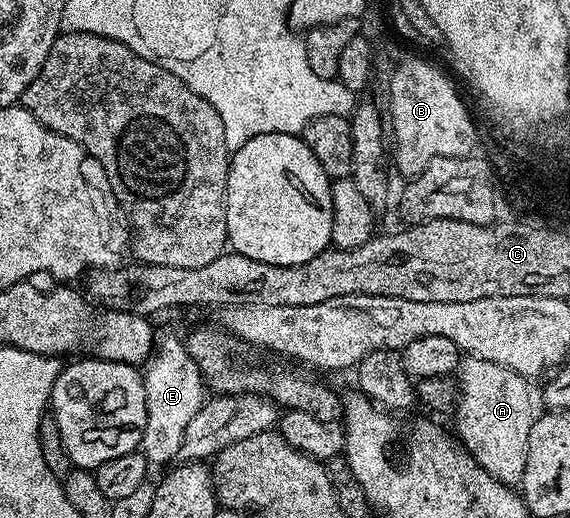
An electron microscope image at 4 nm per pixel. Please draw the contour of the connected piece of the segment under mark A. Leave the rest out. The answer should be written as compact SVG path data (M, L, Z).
M466 358L459 367L459 398L455 408L457 415L456 438L460 446L468 451L469 456L478 463L491 477L516 488L523 477L523 469L527 465L527 441L531 437L531 425L535 418L533 411L533 395L529 392L530 380L526 376L515 373L503 365L495 365L486 359Z

